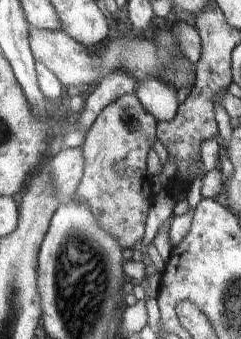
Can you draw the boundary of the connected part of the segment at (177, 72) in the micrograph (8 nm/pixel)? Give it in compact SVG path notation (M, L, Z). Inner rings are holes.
M30 28L29 43L33 52L33 59L43 63L50 69L55 77L59 78L59 83L65 87L74 88L77 91L81 85L93 85L97 81L107 77L109 73L123 71L133 77L136 83L147 77L159 77L165 83L171 83L175 89L187 85L193 86L195 83L195 66L189 63L189 59L184 55L171 55L167 51L161 51L155 47L151 39L145 39L142 34L135 37L120 36L110 42L107 40L99 53L89 53L81 43L71 39L63 30L45 31L39 28Z

